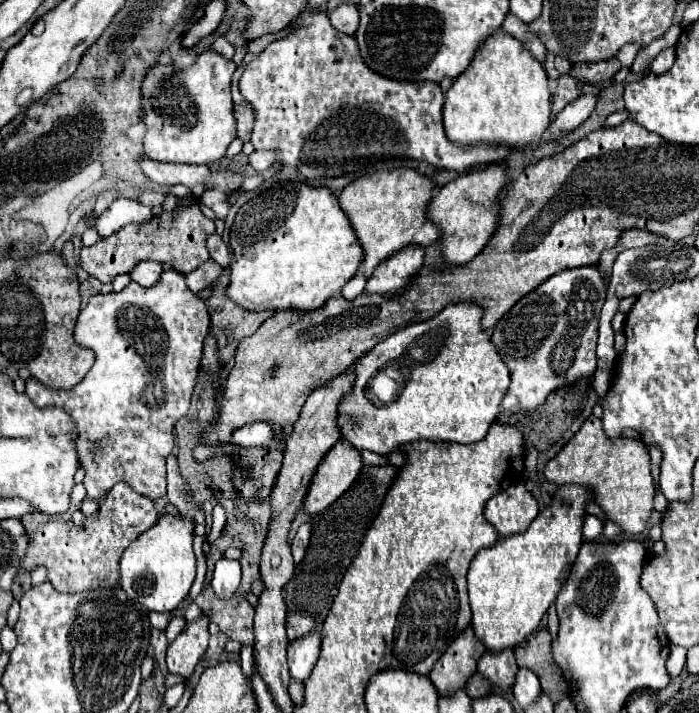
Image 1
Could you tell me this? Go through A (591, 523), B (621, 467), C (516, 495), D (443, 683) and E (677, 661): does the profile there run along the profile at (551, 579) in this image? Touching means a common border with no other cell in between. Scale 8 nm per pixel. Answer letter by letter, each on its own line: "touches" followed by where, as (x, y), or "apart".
A: touches (582, 527)
B: touches (578, 484)
C: touches (525, 529)
D: touches (477, 637)
E: apart

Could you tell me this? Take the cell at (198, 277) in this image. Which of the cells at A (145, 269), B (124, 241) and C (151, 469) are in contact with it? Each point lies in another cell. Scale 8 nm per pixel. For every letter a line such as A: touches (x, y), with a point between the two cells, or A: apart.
A: apart
B: touches (198, 267)
C: touches (188, 286)

